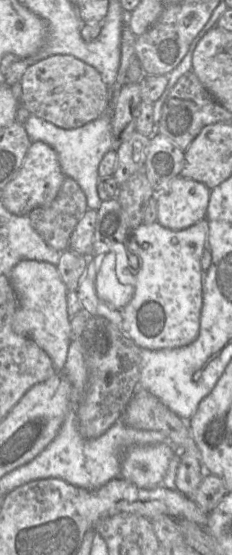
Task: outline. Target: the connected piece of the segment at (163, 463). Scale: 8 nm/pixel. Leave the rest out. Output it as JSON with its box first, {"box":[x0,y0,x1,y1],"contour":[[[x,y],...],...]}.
{"box":[120,442,176,488],"contour":[[[170,442],[132,447],[123,459],[120,476],[138,488],[155,488],[162,484],[176,454]]]}

